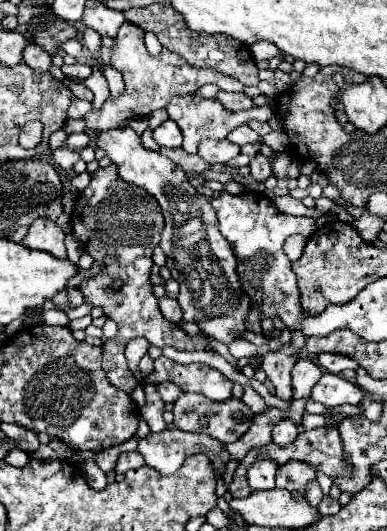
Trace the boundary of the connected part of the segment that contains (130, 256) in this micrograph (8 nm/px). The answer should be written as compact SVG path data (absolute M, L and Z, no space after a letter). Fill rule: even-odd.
M109 165L107 169L97 169L91 175L91 183L77 195L77 203L71 213L71 225L73 235L83 245L85 253L89 253L95 263L103 265L103 269L95 277L79 283L79 291L83 293L83 299L87 303L91 303L93 307L101 307L103 313L119 327L117 335L103 343L103 371L109 383L123 389L125 393L131 393L135 389L137 379L129 371L125 359L125 345L135 337L145 337L151 341L151 345L171 345L183 351L199 351L207 347L207 339L203 335L189 337L181 327L165 321L157 307L157 297L153 295L149 275L153 265L151 253L159 245L159 237L163 231L163 213L153 196L141 187L125 183L117 175L115 165ZM115 279L123 281L121 291L107 293L109 283Z

